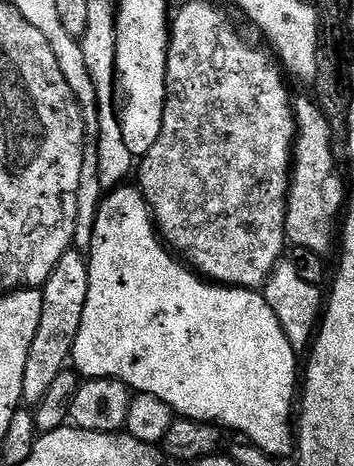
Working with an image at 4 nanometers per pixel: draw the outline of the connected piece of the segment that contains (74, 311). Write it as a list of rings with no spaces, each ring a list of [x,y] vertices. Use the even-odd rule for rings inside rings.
[[[65,260],[56,263],[50,278],[42,286],[42,314],[40,315],[40,327],[36,327],[36,339],[32,339],[32,347],[28,351],[28,363],[24,366],[24,387],[22,388],[22,400],[27,406],[36,407],[48,395],[48,387],[68,368],[72,361],[76,335],[80,335],[80,293],[74,289],[66,289]]]

